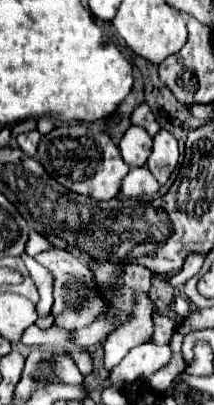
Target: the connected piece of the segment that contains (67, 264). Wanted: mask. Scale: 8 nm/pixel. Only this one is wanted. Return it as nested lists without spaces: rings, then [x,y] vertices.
[[[58,248],[42,252],[42,254],[34,256],[34,258],[54,274],[54,306],[52,306],[52,314],[56,318],[54,320],[56,326],[68,328],[68,330],[78,330],[78,328],[84,328],[84,326],[92,324],[96,320],[96,316],[106,314],[106,310],[108,310],[106,302],[98,296],[98,290],[94,286],[94,276],[90,274],[86,264],[82,264],[82,268],[78,268],[78,258],[74,260],[72,254],[68,254],[66,250],[58,250]]]

